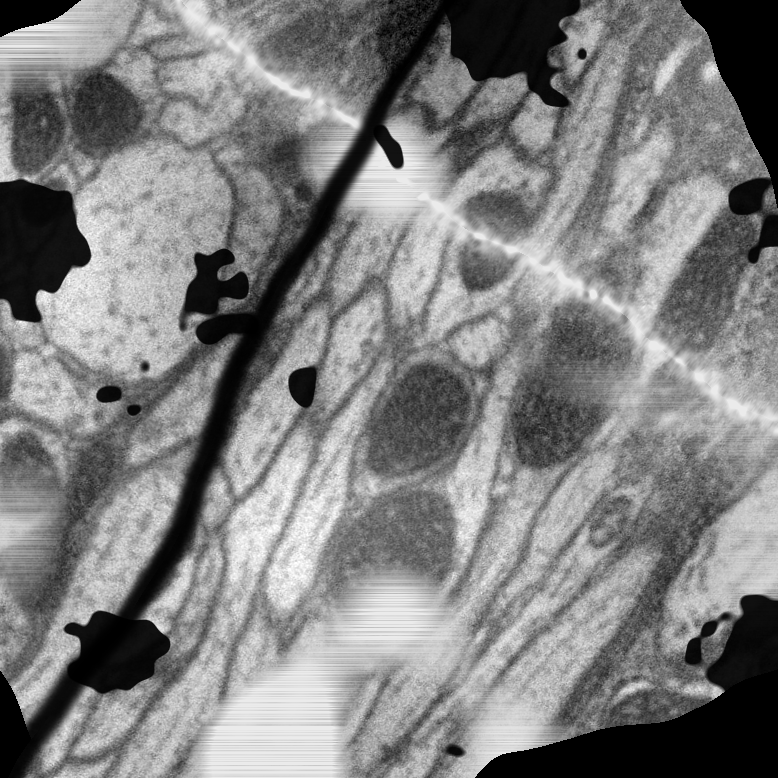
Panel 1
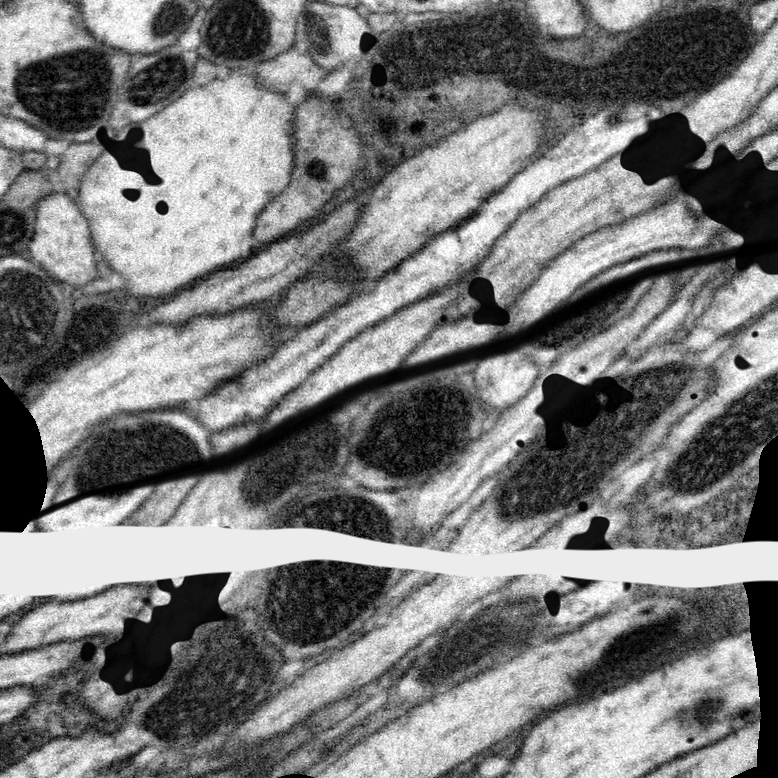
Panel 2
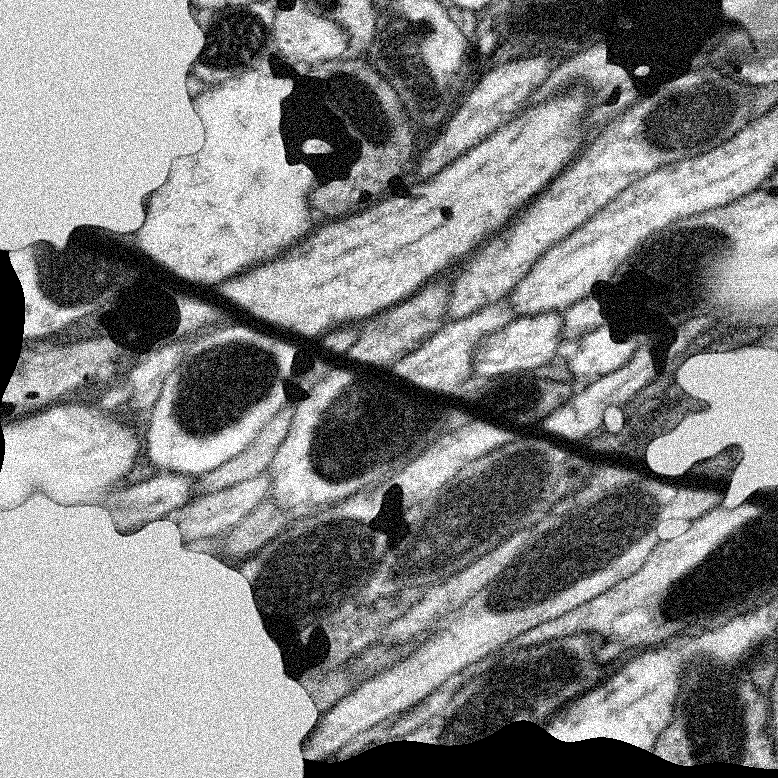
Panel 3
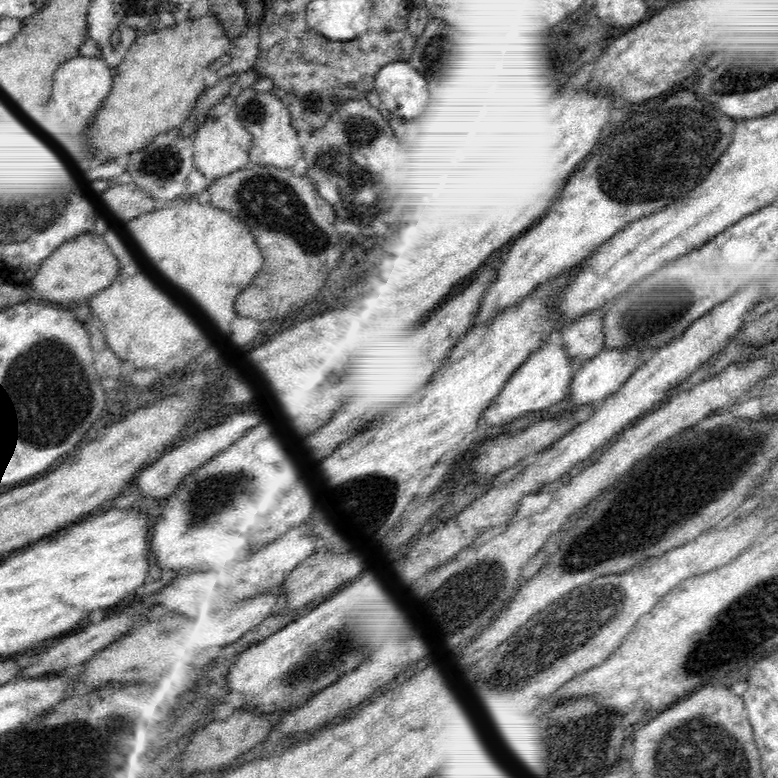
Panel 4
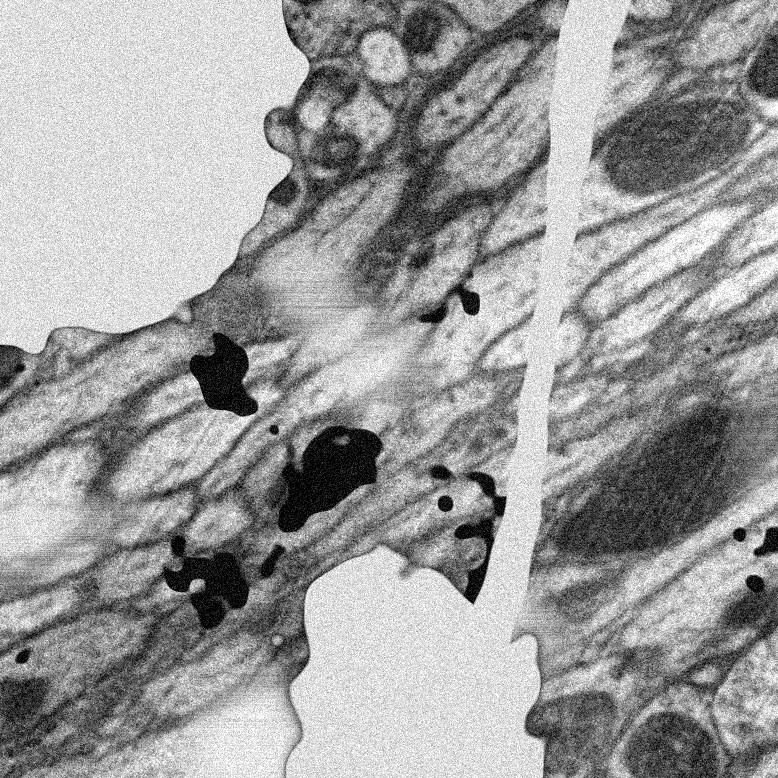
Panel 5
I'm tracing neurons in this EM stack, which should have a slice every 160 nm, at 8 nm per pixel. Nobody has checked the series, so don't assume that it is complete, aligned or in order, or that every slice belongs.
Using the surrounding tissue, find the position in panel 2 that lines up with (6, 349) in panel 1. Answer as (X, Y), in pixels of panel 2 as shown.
(50, 201)

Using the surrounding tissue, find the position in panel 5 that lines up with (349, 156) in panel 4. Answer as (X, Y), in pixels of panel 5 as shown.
(319, 102)

